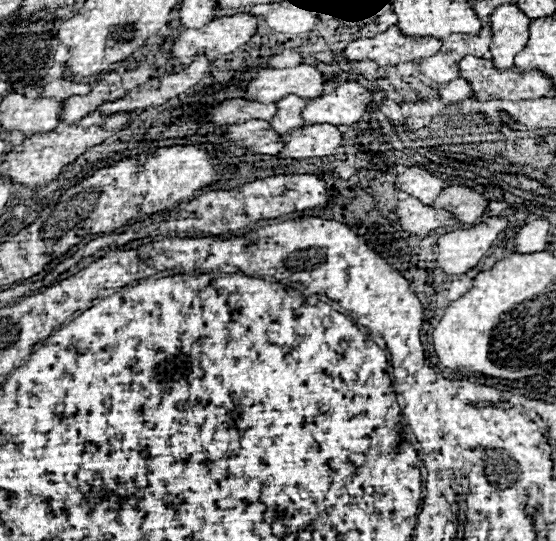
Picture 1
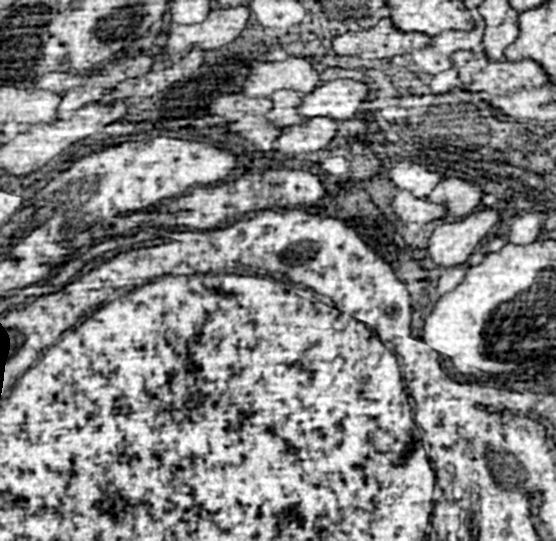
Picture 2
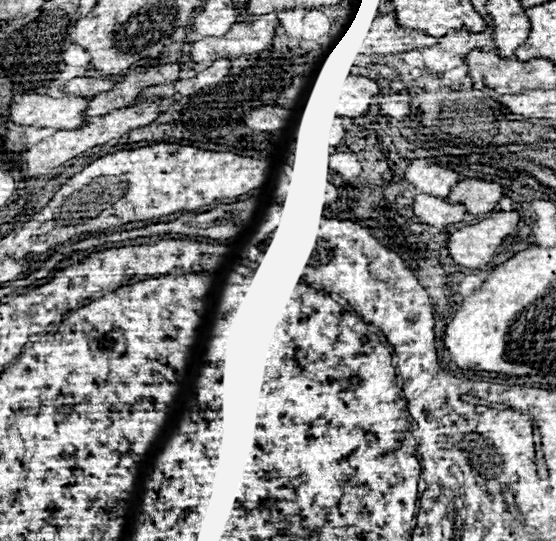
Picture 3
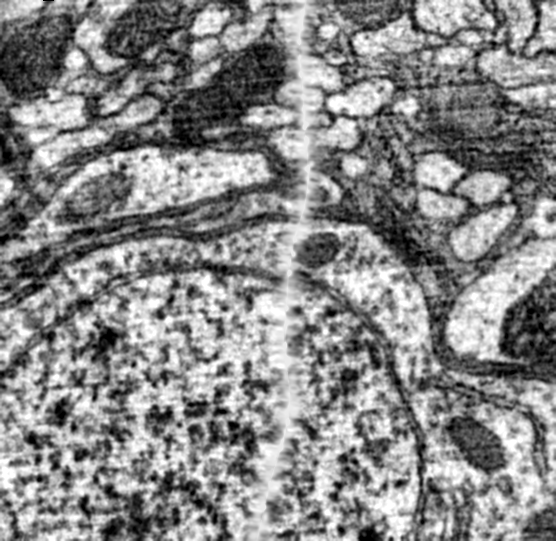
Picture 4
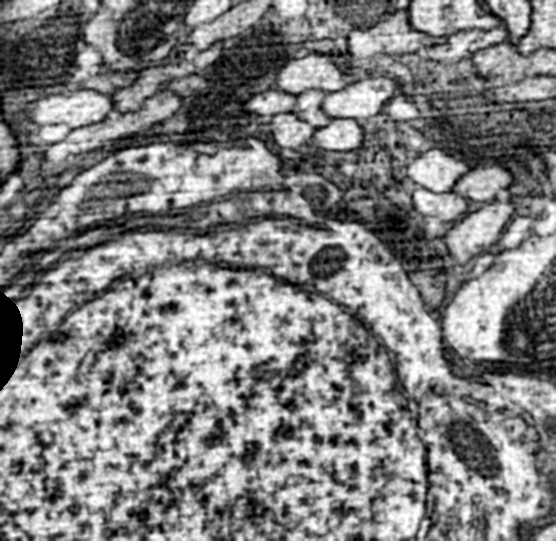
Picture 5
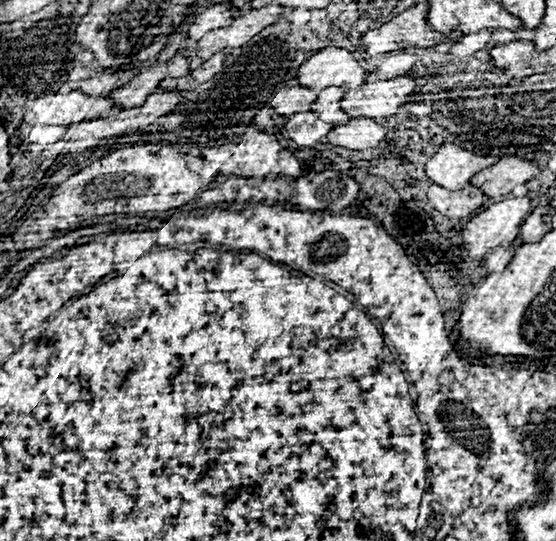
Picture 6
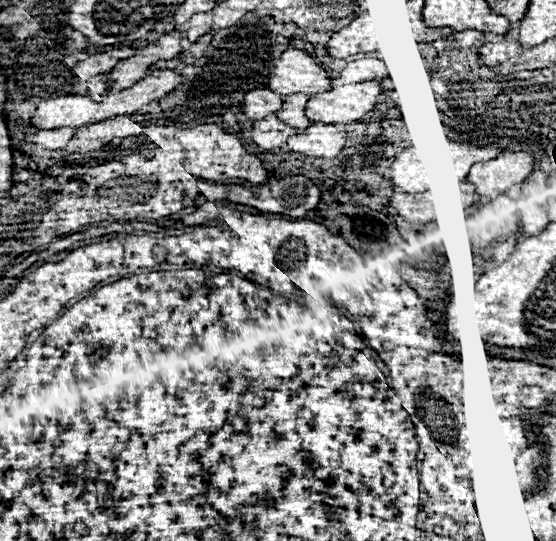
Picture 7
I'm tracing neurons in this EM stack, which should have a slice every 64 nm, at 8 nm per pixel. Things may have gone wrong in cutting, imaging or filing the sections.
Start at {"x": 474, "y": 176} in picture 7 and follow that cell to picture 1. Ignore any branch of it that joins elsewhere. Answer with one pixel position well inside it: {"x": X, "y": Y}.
{"x": 468, "y": 206}

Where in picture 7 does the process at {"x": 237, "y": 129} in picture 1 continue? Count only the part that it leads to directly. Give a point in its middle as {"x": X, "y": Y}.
{"x": 270, "y": 133}

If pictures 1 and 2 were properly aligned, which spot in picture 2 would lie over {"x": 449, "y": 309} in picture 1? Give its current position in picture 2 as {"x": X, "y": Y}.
{"x": 437, "y": 304}

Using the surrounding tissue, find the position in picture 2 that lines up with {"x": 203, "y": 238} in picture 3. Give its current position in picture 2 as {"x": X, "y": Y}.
{"x": 179, "y": 225}

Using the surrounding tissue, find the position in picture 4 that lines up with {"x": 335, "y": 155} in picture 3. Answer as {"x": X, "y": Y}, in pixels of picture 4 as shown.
{"x": 344, "y": 155}

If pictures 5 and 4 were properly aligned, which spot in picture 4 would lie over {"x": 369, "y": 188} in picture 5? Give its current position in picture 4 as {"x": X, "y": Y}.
{"x": 376, "y": 188}

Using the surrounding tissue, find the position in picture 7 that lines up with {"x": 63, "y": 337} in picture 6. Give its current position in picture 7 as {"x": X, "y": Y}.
{"x": 66, "y": 342}

